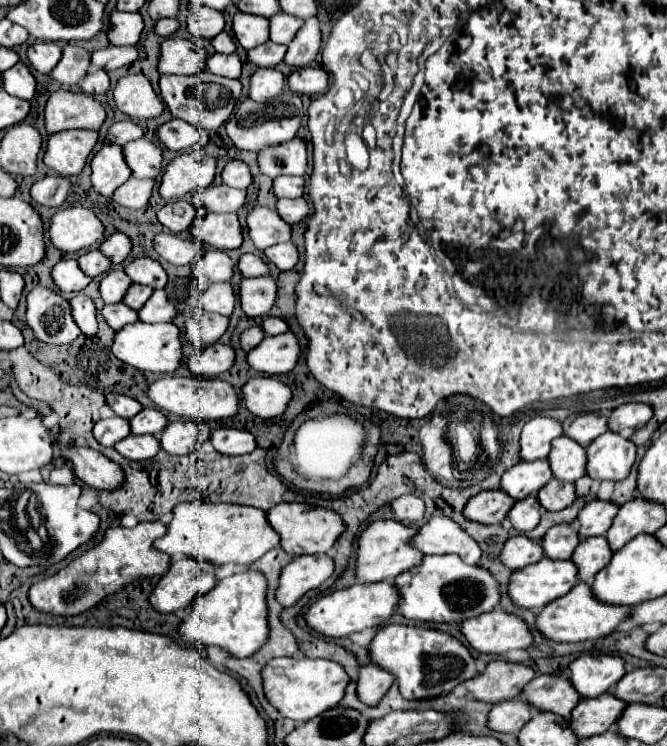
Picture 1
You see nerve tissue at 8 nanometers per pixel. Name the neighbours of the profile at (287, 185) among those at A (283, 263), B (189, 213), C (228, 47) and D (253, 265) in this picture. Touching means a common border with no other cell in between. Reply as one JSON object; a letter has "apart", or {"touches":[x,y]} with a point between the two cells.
{"A":"apart","B":"apart","C":"apart","D":"apart"}

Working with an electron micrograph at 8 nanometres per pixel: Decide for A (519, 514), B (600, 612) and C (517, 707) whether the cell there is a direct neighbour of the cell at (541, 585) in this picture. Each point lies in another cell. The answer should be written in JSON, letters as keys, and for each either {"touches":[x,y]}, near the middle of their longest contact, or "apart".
{"A":"apart","B":{"touches":[559,596]},"C":"apart"}

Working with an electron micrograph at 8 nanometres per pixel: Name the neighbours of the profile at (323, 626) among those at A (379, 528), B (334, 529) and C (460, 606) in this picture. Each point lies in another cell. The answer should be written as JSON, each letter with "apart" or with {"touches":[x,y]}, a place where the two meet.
{"A":{"touches":[375,582]},"B":"apart","C":{"touches":[398,594]}}

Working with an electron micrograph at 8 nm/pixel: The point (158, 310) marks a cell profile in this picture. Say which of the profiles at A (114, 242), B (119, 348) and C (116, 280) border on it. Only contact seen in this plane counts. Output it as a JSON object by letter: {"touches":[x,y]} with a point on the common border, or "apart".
{"A":"apart","B":{"touches":[154,322]},"C":"apart"}

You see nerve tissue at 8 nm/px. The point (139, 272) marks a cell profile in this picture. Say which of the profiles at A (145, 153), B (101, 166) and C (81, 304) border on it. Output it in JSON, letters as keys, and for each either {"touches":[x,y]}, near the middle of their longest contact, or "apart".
{"A":"apart","B":"apart","C":"apart"}

